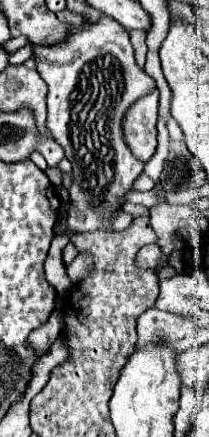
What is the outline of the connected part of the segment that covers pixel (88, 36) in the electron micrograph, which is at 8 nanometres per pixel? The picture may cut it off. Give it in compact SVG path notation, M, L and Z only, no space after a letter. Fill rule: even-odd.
M105 16L95 26L69 36L67 42L61 42L59 46L49 46L49 48L35 46L33 56L37 60L37 72L49 86L47 128L49 128L51 136L63 146L65 156L73 164L73 186L69 190L73 208L67 218L67 233L57 234L52 239L51 250L49 250L44 263L47 282L54 286L59 295L63 296L68 294L73 286L62 260L62 250L69 242L71 234L73 232L91 232L91 230L101 230L101 228L111 230L105 224L105 218L115 210L115 206L113 206L115 198L125 194L127 190L131 190L133 180L143 172L143 162L139 162L139 158L135 158L135 154L131 154L131 150L127 150L127 142L123 138L123 114L127 114L129 106L135 104L135 100L143 98L143 94L147 94L149 90L155 90L155 80L151 76L147 76L135 64L129 34L125 32L125 28L119 22L115 22L109 16Z

